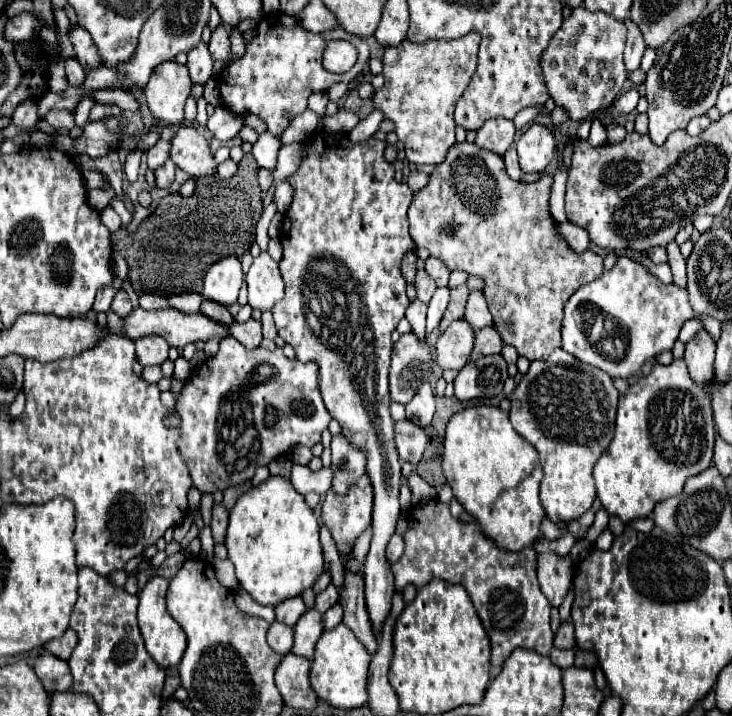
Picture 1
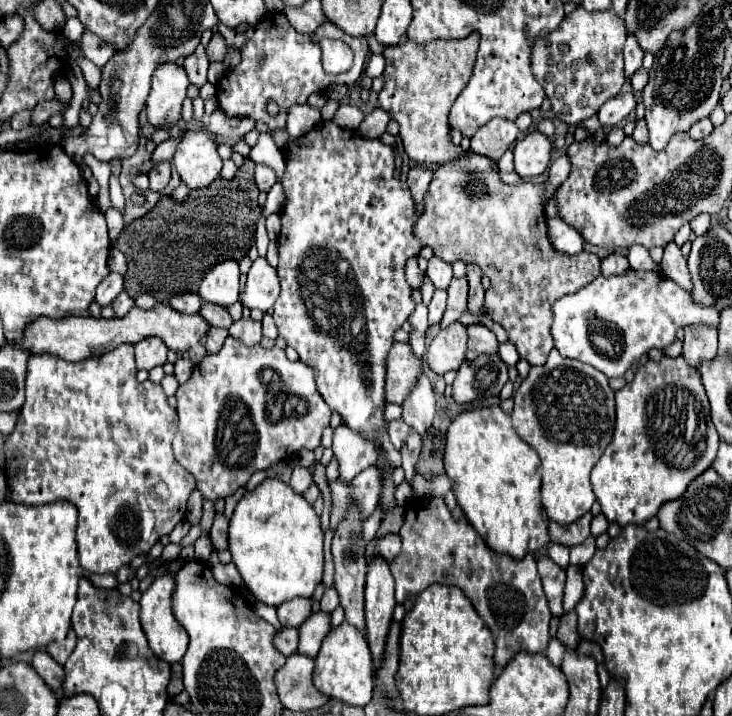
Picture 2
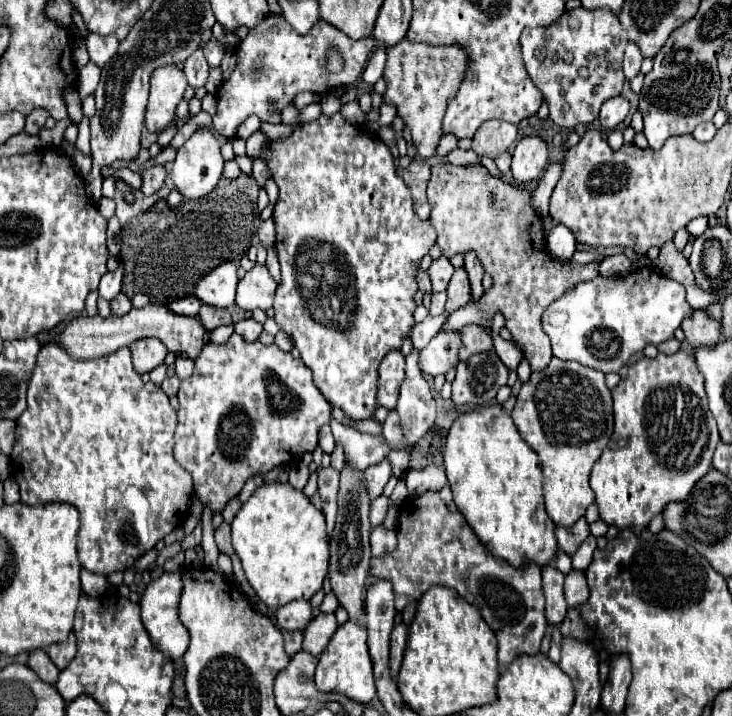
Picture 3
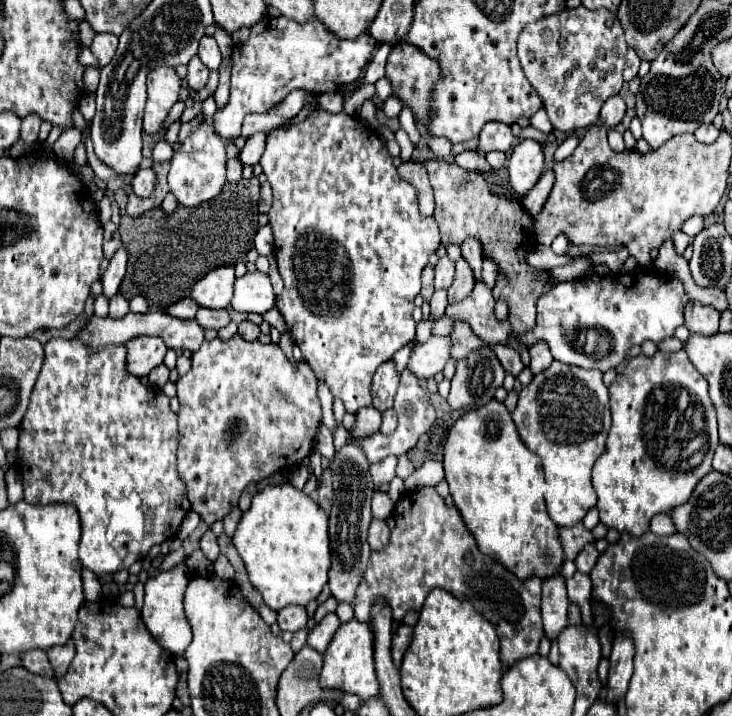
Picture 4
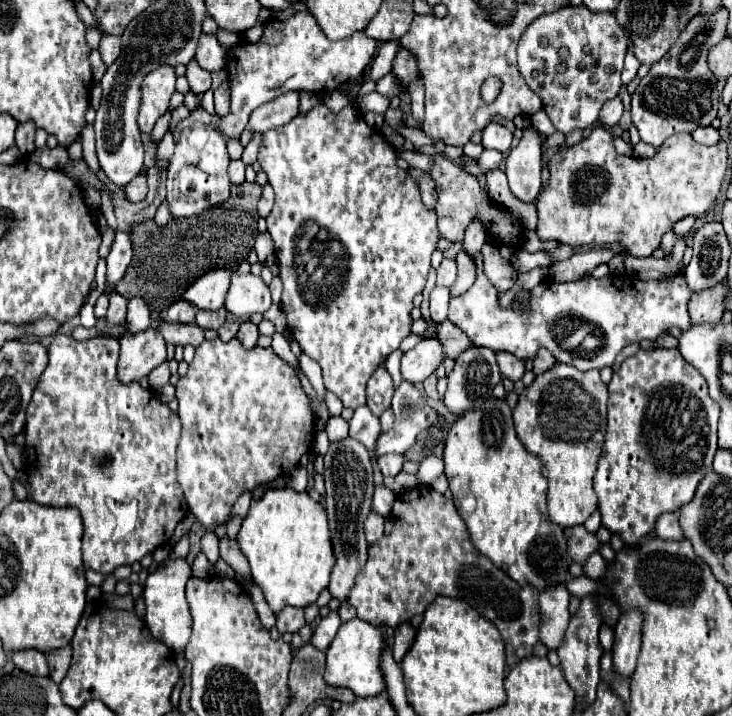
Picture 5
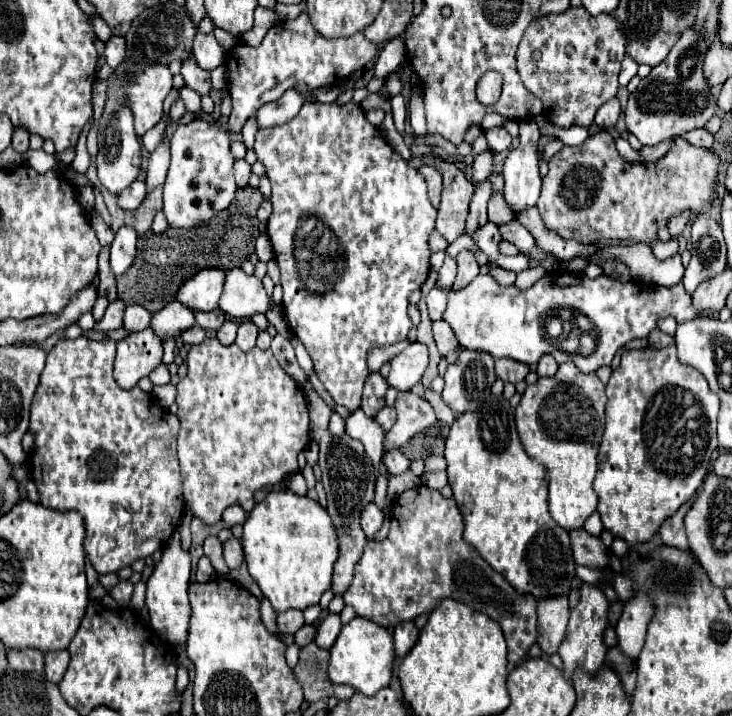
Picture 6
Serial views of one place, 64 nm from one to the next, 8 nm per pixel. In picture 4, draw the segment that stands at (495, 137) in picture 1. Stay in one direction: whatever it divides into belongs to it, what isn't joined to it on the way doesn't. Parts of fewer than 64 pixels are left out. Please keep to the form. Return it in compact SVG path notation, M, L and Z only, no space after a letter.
M490 122L482 128L480 136L478 136L480 144L478 148L482 152L492 152L492 150L500 150L500 152L508 152L512 148L514 136L508 124L502 122Z

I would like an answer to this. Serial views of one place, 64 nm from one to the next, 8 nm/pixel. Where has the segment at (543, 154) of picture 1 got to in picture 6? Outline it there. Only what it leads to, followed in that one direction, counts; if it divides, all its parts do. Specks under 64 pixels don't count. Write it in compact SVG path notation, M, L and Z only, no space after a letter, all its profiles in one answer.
M534 120L520 122L520 146L510 150L504 160L504 200L510 212L516 216L536 206L540 196L540 172L538 172L538 144L540 130Z

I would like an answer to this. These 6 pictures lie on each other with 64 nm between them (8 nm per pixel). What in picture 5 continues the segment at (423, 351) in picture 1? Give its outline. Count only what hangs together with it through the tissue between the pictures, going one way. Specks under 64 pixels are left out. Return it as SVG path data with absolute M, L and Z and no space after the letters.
M380 366L366 384L366 406L374 416L380 416L386 408L390 408L390 400L394 394L394 384L384 366Z

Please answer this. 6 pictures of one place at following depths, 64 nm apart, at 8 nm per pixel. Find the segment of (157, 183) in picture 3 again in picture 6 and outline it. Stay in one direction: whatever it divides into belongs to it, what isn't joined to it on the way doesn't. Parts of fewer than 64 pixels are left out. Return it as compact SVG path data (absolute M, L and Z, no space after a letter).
M136 180L136 182L132 182L126 190L122 190L122 192L118 194L118 206L120 206L122 210L126 210L126 212L136 210L136 208L142 204L144 196L146 196L146 186L144 186L144 182Z

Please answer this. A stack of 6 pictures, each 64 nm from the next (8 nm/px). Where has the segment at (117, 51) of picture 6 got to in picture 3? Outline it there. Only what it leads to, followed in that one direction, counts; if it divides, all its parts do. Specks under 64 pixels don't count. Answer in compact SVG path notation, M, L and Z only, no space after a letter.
M88 34L86 38L86 46L88 46L88 54L90 54L90 60L96 64L96 66L104 66L118 50L118 38L112 34L108 36L100 36L100 34Z

